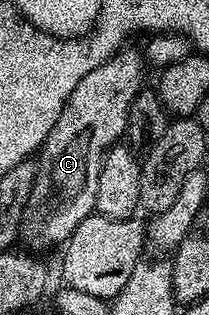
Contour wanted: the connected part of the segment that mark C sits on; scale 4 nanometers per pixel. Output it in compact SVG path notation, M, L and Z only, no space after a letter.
M120 48L106 63L94 67L90 75L85 75L74 87L66 107L58 123L54 123L54 131L46 135L44 144L38 153L38 168L36 179L30 189L26 220L22 225L22 237L29 241L31 248L36 251L48 249L51 245L63 246L68 236L82 223L82 219L93 216L98 195L98 175L102 171L102 163L109 149L125 136L128 128L128 108L134 103L134 95L142 88L140 80L144 77L146 62L139 48Z

